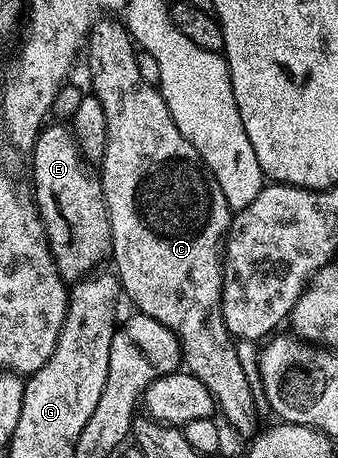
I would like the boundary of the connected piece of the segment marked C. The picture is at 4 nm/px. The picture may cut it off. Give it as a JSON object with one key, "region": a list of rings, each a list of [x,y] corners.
{"region":[[[100,19],[92,27],[86,42],[91,96],[102,103],[106,111],[106,147],[104,160],[98,165],[98,180],[104,192],[104,202],[110,215],[112,228],[111,260],[116,260],[114,272],[125,298],[136,304],[135,308],[150,319],[170,330],[178,342],[182,365],[210,391],[219,412],[229,425],[245,439],[257,434],[256,401],[252,398],[252,385],[248,373],[240,362],[237,342],[230,336],[220,310],[224,286],[222,242],[227,238],[232,223],[233,210],[222,195],[222,187],[209,173],[198,151],[184,138],[153,82],[142,79],[137,46],[123,24],[116,19]]]}

